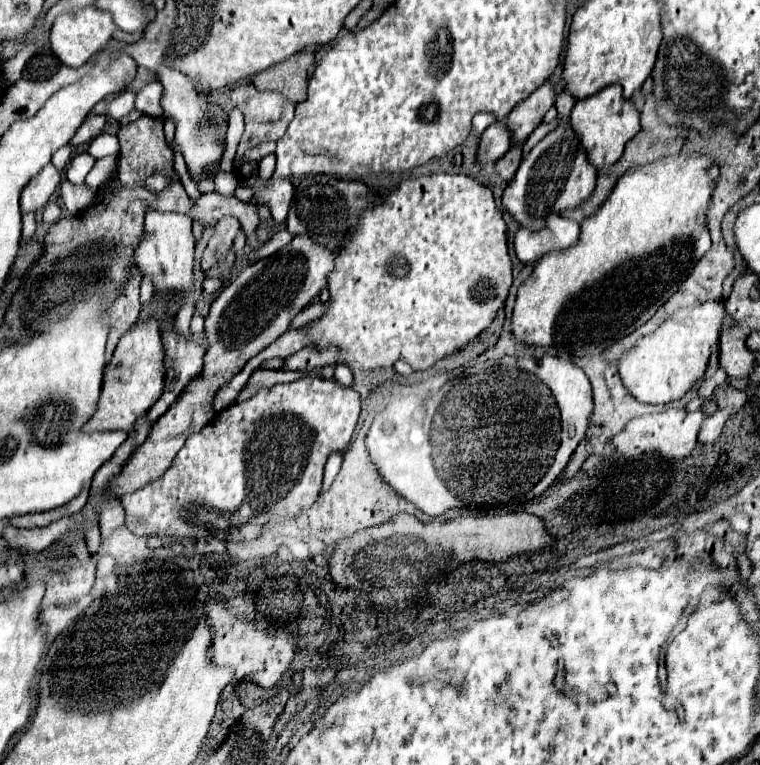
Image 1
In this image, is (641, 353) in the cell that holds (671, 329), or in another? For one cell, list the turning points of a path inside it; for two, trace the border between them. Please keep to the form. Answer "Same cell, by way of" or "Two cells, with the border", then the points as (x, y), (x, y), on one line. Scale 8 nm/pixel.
Same cell, by way of (659, 344)

